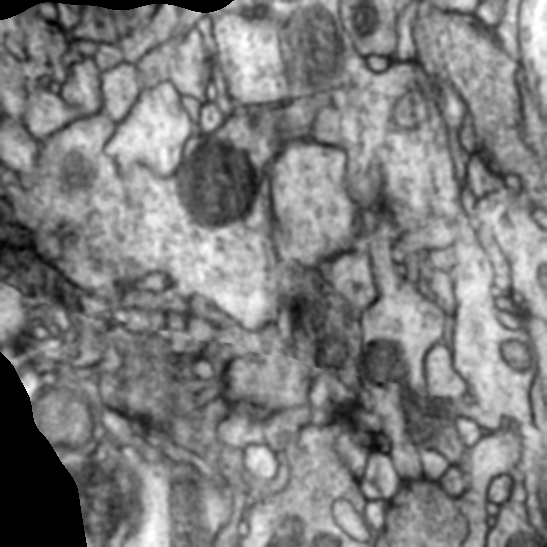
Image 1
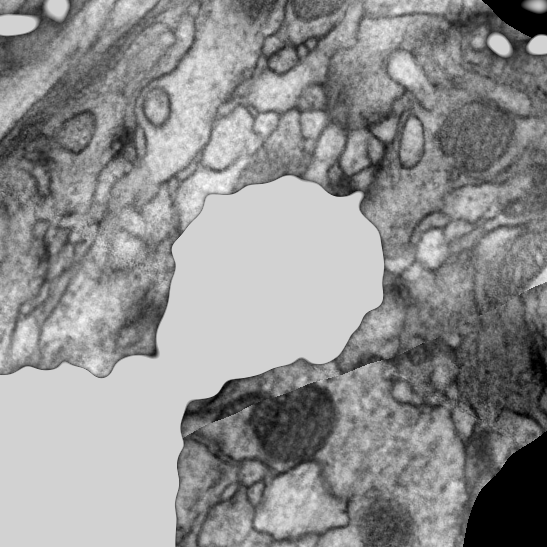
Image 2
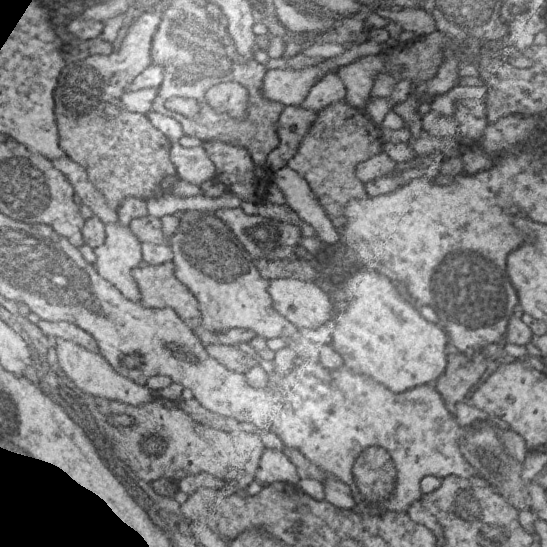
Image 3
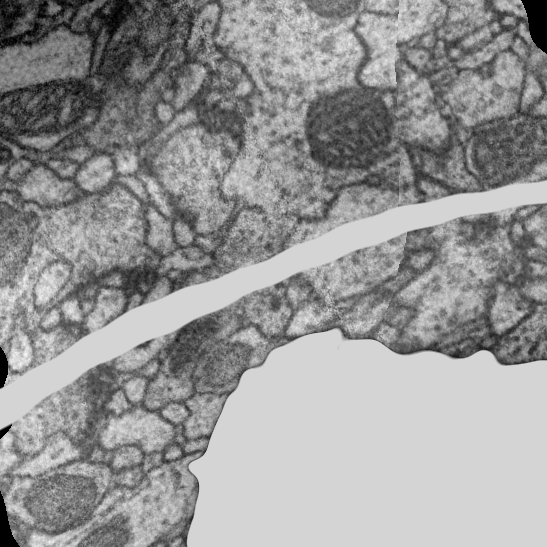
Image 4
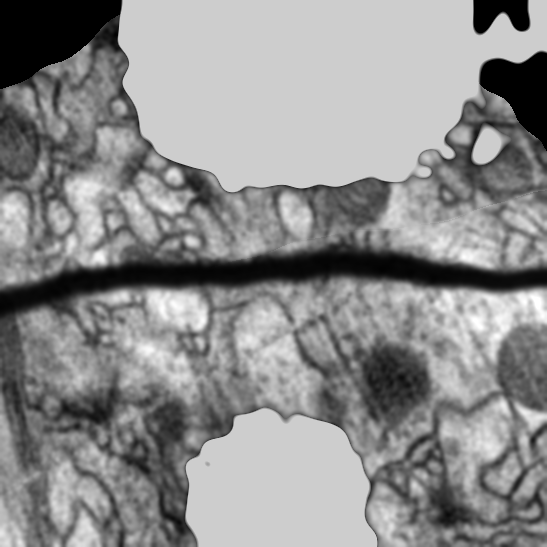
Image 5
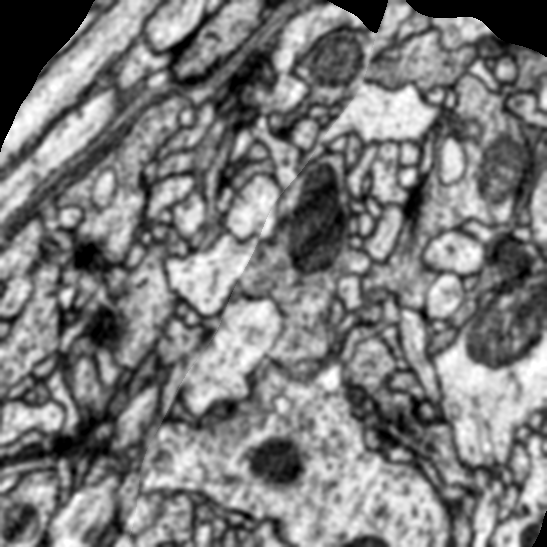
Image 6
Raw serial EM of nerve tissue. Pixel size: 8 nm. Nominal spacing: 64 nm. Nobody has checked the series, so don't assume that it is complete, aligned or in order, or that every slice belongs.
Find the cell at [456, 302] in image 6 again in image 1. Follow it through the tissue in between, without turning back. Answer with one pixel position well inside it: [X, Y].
[259, 459]

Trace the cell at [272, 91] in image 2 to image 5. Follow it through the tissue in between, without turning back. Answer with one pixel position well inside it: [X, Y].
[115, 155]

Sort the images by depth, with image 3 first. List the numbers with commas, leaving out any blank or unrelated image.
3, 1, 2, 4, 5, 6

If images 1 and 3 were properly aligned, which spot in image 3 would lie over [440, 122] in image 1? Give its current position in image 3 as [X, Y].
[344, 481]

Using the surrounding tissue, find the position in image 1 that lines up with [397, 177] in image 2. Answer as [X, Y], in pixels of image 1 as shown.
[336, 486]

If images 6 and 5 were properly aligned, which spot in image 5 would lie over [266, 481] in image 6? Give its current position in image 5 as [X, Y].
[404, 404]

